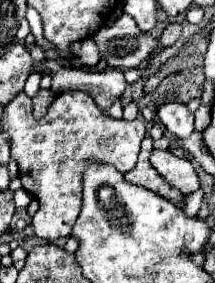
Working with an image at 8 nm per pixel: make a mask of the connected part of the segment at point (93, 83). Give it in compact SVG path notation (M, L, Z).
M53 59L45 61L45 71L53 77L53 91L85 91L89 93L97 107L101 107L103 115L109 115L109 107L123 95L127 81L123 71L107 69L107 71L83 71L65 67Z

